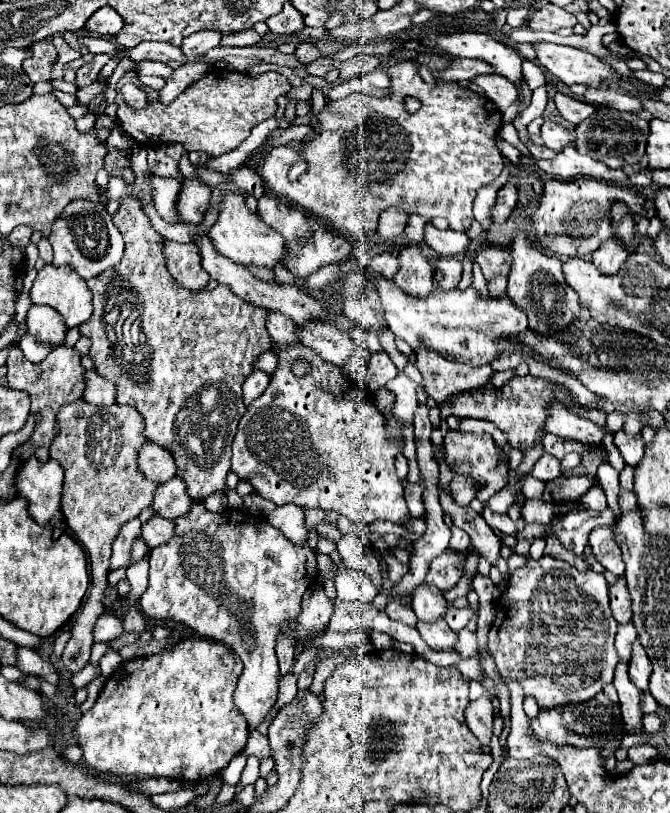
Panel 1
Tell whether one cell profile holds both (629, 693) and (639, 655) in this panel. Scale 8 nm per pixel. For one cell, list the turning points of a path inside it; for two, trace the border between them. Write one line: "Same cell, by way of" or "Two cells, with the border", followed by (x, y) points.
Two cells, with the border (629, 662), (630, 679), (632, 679), (634, 685), (638, 686), (638, 689), (645, 691)

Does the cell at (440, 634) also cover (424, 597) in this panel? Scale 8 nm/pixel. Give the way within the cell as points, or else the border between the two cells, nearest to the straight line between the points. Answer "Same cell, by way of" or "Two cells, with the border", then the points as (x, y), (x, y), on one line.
Two cells, with the border (417, 620), (423, 621), (423, 624), (435, 624), (439, 620), (444, 619)

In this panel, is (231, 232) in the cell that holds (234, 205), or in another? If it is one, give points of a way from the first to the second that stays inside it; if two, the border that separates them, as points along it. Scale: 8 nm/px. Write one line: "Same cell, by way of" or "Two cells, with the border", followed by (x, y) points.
Same cell, by way of (232, 226)

